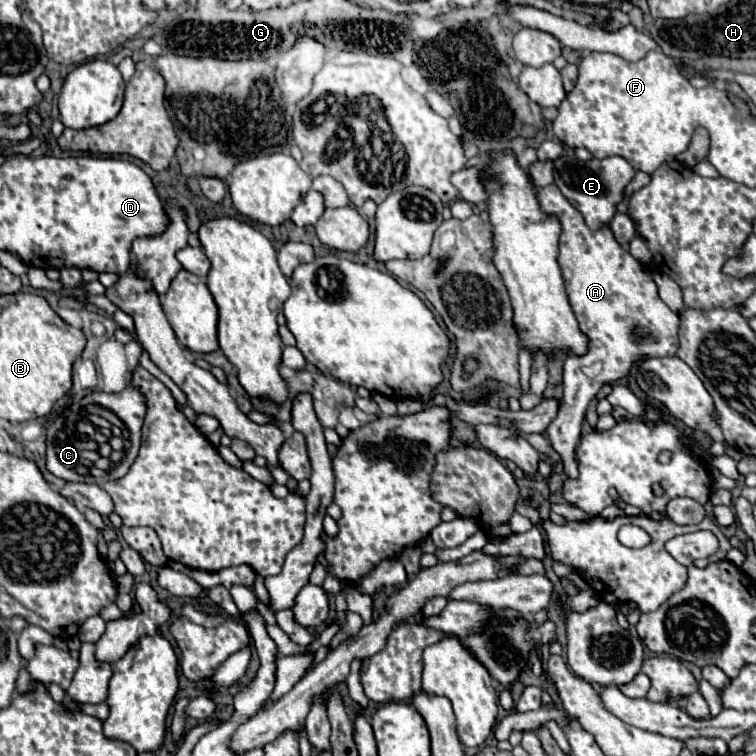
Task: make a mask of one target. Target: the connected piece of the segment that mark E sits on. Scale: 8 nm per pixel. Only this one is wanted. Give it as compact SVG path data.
M611 156L611 158L591 158L587 162L575 160L575 172L571 170L571 164L565 162L563 158L555 160L555 184L559 186L559 190L563 192L563 196L577 206L577 210L583 214L587 226L591 230L603 228L611 222L611 218L617 214L617 204L623 202L625 198L625 186L633 180L635 170L633 166L621 158L621 156Z

